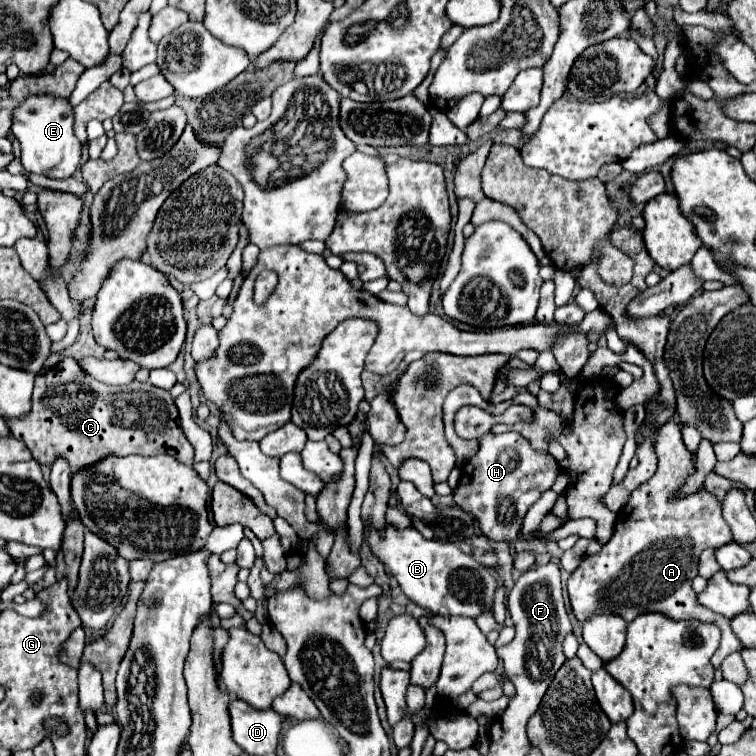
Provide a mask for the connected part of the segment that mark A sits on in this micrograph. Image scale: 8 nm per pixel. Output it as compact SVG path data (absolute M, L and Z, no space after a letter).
M668 421L658 431L656 455L658 471L640 485L618 511L610 541L602 551L586 557L578 569L570 573L570 603L580 623L598 613L620 615L628 623L644 613L662 613L674 621L698 619L702 623L714 623L722 631L720 647L711 658L712 665L718 667L726 655L742 649L742 645L730 627L730 619L698 605L692 579L698 575L700 553L708 547L718 549L728 545L732 541L732 531L722 517L722 503L704 487L696 493L676 497L696 467L690 451L682 443L680 427L674 421Z

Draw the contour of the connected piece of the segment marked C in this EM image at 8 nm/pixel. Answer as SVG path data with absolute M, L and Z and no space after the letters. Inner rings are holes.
M62 361L56 379L56 367L36 375L32 409L24 417L4 419L10 433L20 439L40 465L52 467L58 457L64 457L70 465L70 475L100 463L102 459L116 455L162 455L168 453L180 463L192 465L194 449L182 433L178 409L168 391L154 387L152 383L128 383L112 387L96 381L78 367L78 361L70 361L62 371ZM82 391L82 393L74 393ZM156 419L160 421L156 425Z

